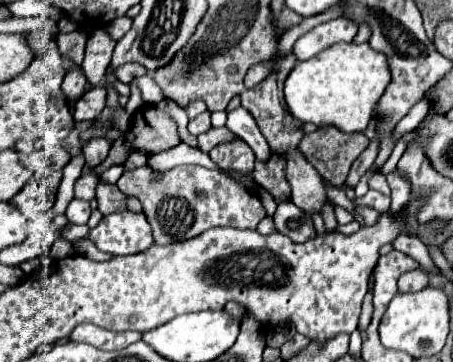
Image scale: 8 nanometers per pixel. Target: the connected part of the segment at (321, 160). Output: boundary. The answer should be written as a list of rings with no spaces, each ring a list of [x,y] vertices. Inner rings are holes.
[[[323,126],[303,136],[301,152],[325,180],[333,186],[343,186],[353,160],[367,144],[369,138],[363,132],[345,134],[335,126]]]

